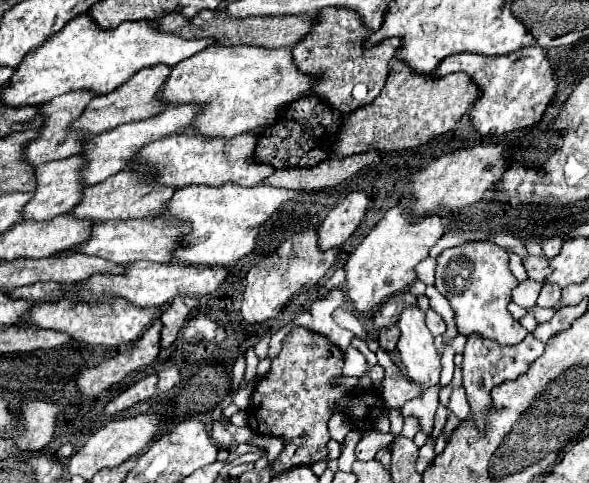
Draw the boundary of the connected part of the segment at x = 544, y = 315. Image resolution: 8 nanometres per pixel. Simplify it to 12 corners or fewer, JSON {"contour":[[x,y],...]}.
{"contour":[[535,305],[527,309],[538,323],[549,321],[555,314],[554,308]]}

